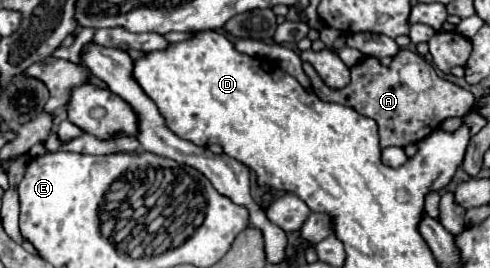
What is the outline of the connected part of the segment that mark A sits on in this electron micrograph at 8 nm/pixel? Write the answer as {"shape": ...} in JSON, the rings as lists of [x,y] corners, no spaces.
{"shape":[[[401,50],[395,58],[391,66],[383,66],[377,58],[363,58],[359,64],[355,64],[351,68],[351,84],[347,84],[341,90],[333,90],[329,88],[313,70],[311,64],[303,64],[305,74],[311,78],[311,86],[313,92],[325,100],[325,102],[337,102],[343,106],[351,106],[353,110],[357,110],[363,116],[369,116],[373,120],[377,120],[379,124],[379,136],[381,136],[381,148],[387,146],[399,146],[405,148],[409,144],[417,144],[421,142],[425,136],[429,136],[433,130],[439,128],[439,124],[447,118],[457,118],[457,116],[465,116],[471,106],[473,106],[473,94],[451,84],[445,78],[437,78],[433,76],[433,86],[429,90],[423,92],[413,92],[409,86],[405,86],[399,78],[399,68],[405,66],[409,60],[423,60],[419,54],[413,54],[409,50]]]}

